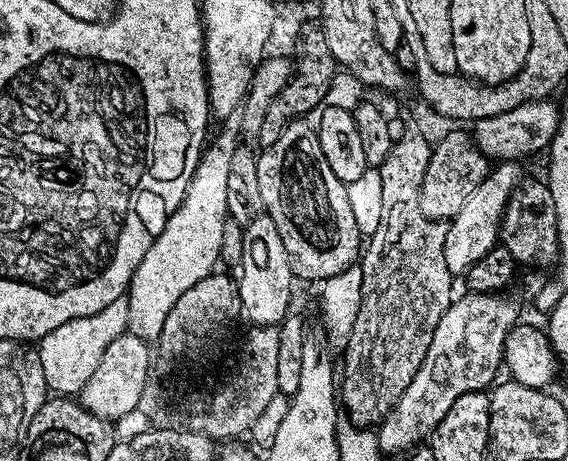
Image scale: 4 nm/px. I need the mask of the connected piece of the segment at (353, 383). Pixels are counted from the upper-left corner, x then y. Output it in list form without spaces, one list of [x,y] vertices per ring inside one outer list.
[[[405,132],[393,141],[390,148],[390,156],[386,156],[386,160],[378,168],[382,180],[381,224],[378,225],[378,230],[367,239],[366,245],[362,250],[362,261],[359,263],[362,268],[362,308],[358,308],[358,321],[354,324],[354,332],[350,336],[348,347],[342,351],[344,379],[339,379],[338,382],[338,398],[342,403],[343,413],[347,414],[350,421],[356,426],[375,427],[383,422],[385,416],[392,411],[392,407],[396,404],[396,399],[402,396],[402,392],[406,392],[406,388],[410,388],[410,380],[414,380],[414,372],[418,372],[418,368],[422,368],[422,360],[426,360],[426,348],[430,348],[430,340],[434,340],[434,328],[438,328],[438,320],[442,320],[446,308],[451,306],[454,301],[454,293],[452,294],[454,275],[450,272],[450,268],[446,268],[446,252],[444,251],[448,222],[435,222],[427,218],[422,212],[422,204],[420,203],[422,176],[426,172],[426,164],[430,164],[432,147],[433,143],[431,141],[427,142],[422,135]]]

